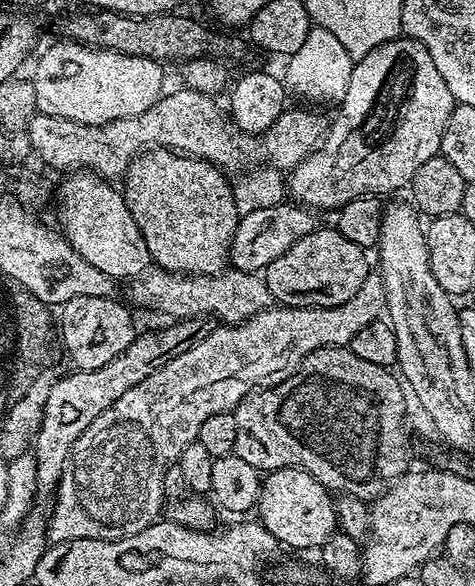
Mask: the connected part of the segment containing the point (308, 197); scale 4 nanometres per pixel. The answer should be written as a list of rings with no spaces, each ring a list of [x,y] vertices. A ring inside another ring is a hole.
[[[404,35],[398,37],[397,40],[395,41],[388,41],[387,43],[383,43],[382,45],[377,47],[375,51],[368,53],[365,57],[360,58],[360,60],[358,60],[356,64],[354,64],[353,74],[351,75],[351,83],[350,83],[350,87],[347,88],[346,98],[343,99],[339,104],[339,110],[341,110],[341,114],[338,115],[337,121],[335,117],[335,122],[334,122],[333,128],[330,130],[330,135],[327,139],[327,144],[323,148],[319,149],[317,153],[315,153],[312,157],[310,157],[309,160],[306,161],[304,165],[300,166],[300,168],[298,168],[296,172],[294,172],[292,176],[290,176],[290,177],[294,176],[293,178],[291,179],[290,177],[288,178],[288,181],[287,181],[288,196],[293,199],[299,199],[300,204],[314,211],[322,211],[321,209],[333,209],[332,211],[337,211],[337,210],[340,210],[342,205],[351,203],[352,201],[354,201],[355,199],[359,199],[360,197],[380,198],[382,196],[381,193],[393,193],[396,191],[396,189],[403,188],[404,185],[405,185],[405,188],[412,186],[413,180],[415,179],[416,173],[419,171],[419,169],[423,167],[423,165],[427,163],[428,160],[440,154],[441,140],[443,139],[443,135],[445,134],[445,128],[447,127],[447,123],[449,122],[449,120],[451,119],[451,115],[453,114],[454,104],[455,102],[454,102],[453,96],[451,95],[451,91],[447,87],[447,83],[443,81],[443,75],[439,75],[439,67],[435,67],[435,59],[431,59],[431,55],[427,51],[427,47],[423,47],[423,43],[419,43],[414,37],[407,37]]]

